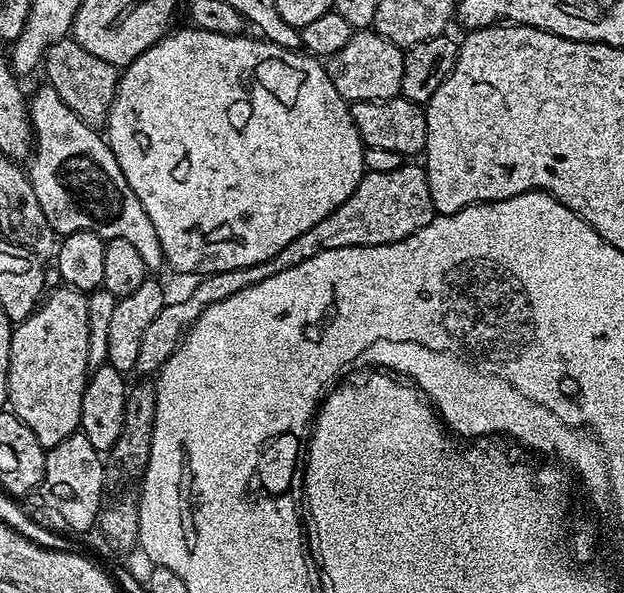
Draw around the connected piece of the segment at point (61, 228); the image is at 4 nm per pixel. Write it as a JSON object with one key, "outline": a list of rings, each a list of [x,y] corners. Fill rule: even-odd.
{"outline":[[[42,84],[28,99],[29,118],[33,121],[33,137],[35,149],[27,166],[31,184],[35,188],[35,196],[39,200],[39,208],[43,208],[43,216],[47,216],[47,224],[58,236],[71,232],[95,232],[100,238],[128,240],[134,248],[139,248],[139,256],[143,256],[146,271],[153,272],[166,265],[165,253],[159,244],[159,236],[155,236],[155,224],[143,212],[143,204],[139,204],[139,196],[127,184],[127,176],[123,168],[119,168],[117,157],[111,152],[108,141],[101,138],[94,127],[83,124],[63,100],[59,100],[59,92],[48,84]]]}

